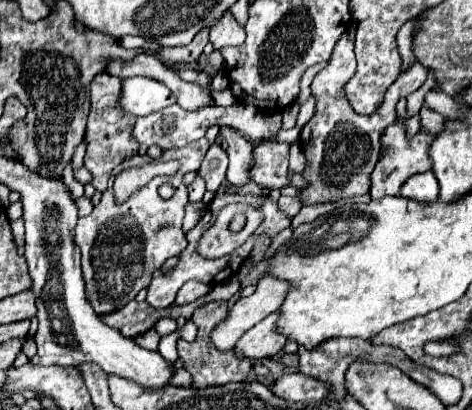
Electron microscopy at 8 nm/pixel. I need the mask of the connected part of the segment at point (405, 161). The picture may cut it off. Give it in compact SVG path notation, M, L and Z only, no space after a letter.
M394 121L382 131L380 145L384 149L380 161L376 163L376 169L372 173L372 189L370 197L372 199L382 199L386 195L398 195L398 187L414 173L422 173L430 169L430 157L428 157L428 147L432 143L434 135L428 135L424 131L416 133L412 139L406 139L406 129L400 121Z

